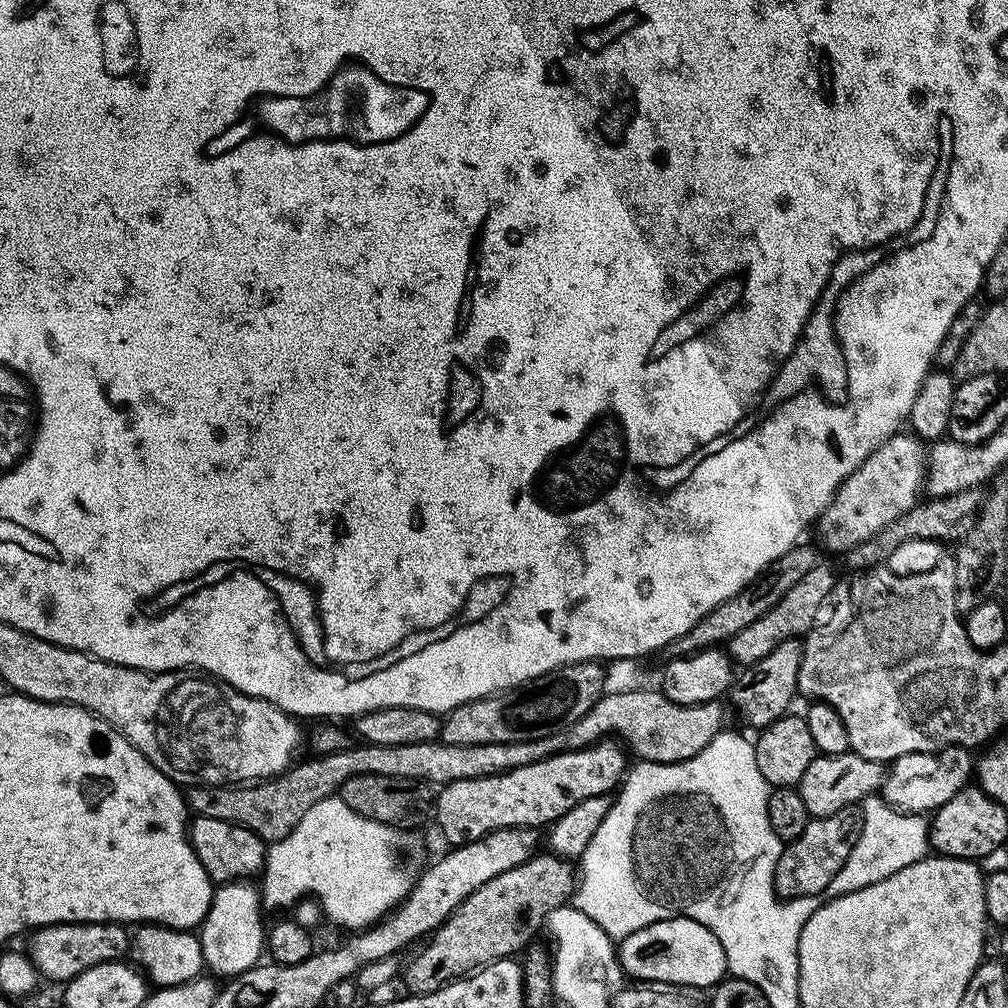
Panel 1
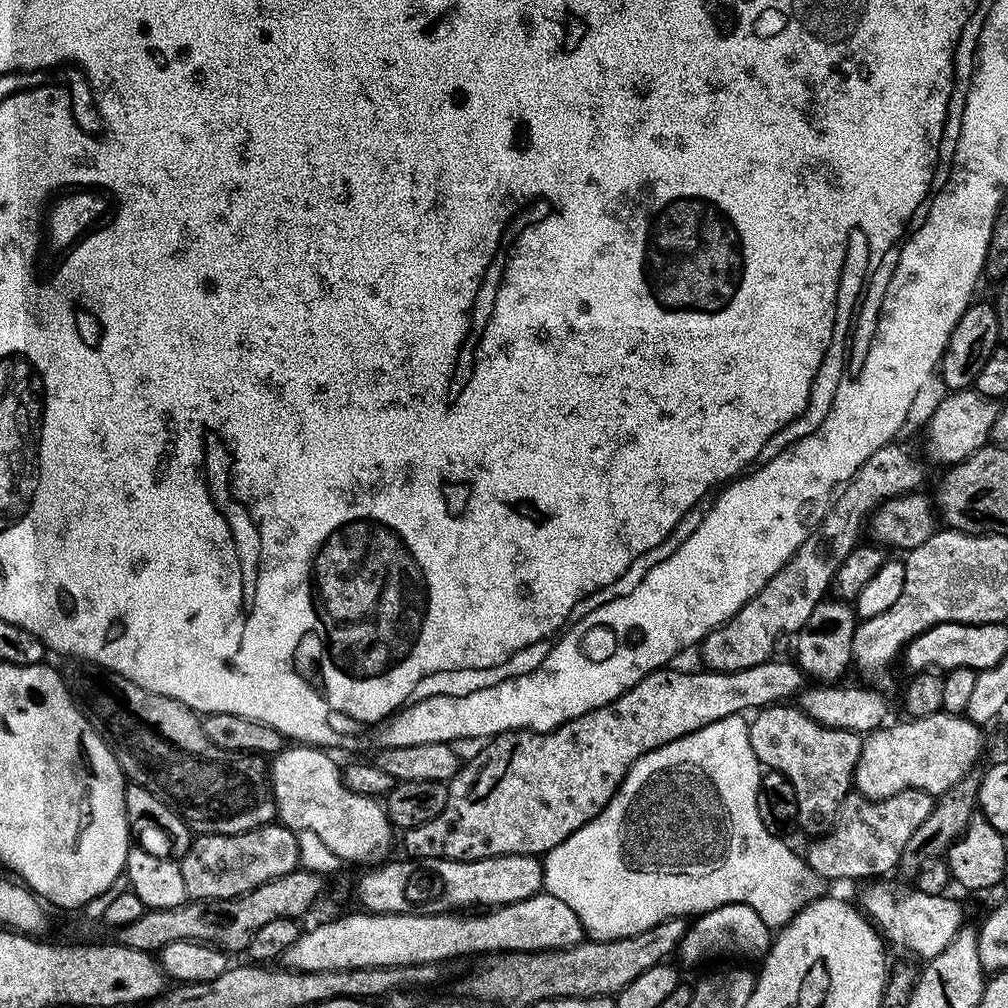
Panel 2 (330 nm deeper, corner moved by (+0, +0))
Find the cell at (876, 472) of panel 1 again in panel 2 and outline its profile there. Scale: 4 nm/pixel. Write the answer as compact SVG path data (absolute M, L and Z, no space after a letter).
M975 390L949 391L947 395L928 420L928 429L924 432L925 449L923 448L925 453L928 451L932 455L934 463L944 464L943 466L962 462L989 443L992 427L1001 410L997 401L980 396Z

